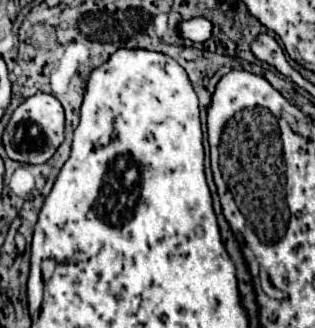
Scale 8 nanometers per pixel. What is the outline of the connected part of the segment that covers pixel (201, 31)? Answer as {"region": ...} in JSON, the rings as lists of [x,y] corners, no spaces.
{"region":[[[192,18],[178,24],[178,36],[190,42],[204,42],[208,40],[212,24],[206,18]]]}

